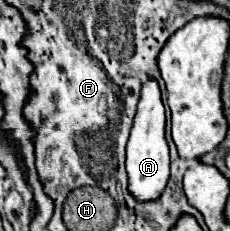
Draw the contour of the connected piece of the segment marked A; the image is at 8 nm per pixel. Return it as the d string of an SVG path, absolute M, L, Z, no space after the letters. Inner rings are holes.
M148 80L142 86L142 96L138 104L138 112L134 118L134 126L126 146L126 172L128 172L128 192L138 202L158 200L170 178L170 156L166 142L166 116L164 104L160 100L160 90L156 80Z

